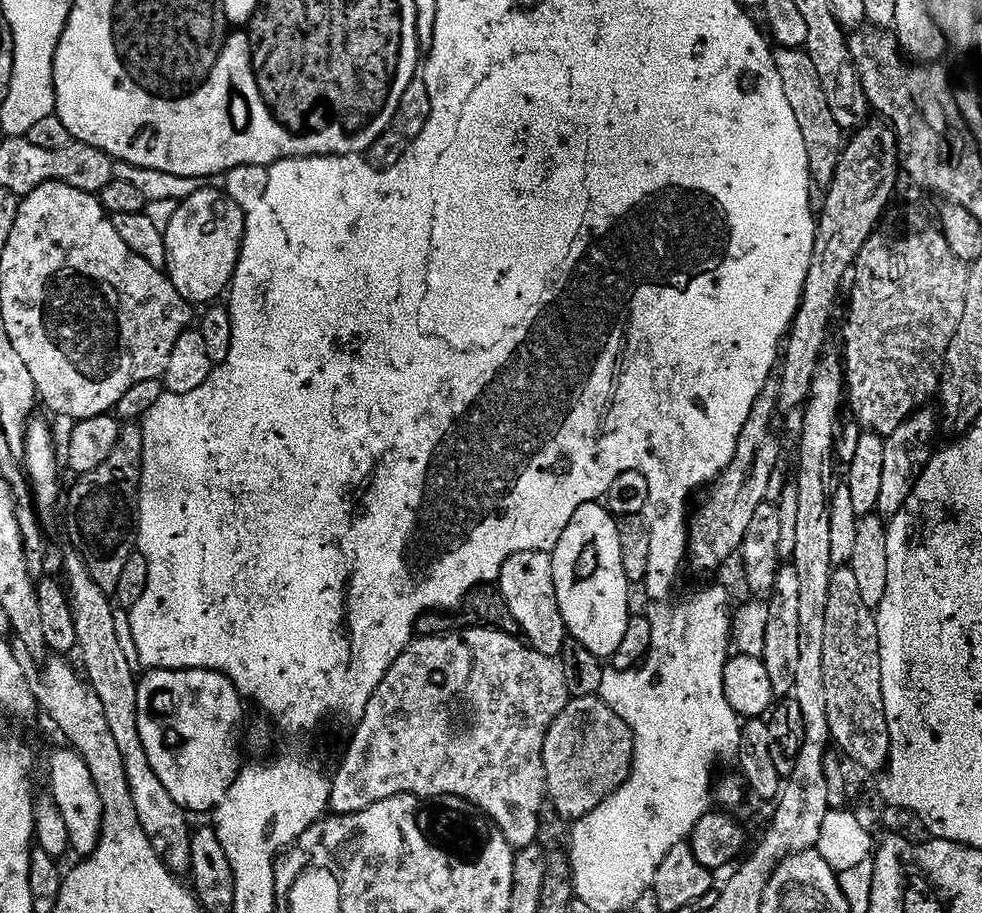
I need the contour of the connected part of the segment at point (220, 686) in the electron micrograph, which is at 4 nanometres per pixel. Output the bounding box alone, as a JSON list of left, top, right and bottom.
[136,668,245,814]

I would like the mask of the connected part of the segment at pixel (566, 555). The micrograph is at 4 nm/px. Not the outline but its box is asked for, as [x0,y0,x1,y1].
[552,502,628,658]

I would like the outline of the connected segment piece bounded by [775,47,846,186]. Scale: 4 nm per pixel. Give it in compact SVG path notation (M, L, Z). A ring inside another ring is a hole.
M781 47L779 51L775 53L776 69L782 78L782 90L786 94L786 102L790 102L790 110L794 110L798 130L802 130L808 170L817 185L827 186L832 183L836 173L840 154L846 143L845 133L838 126L838 122L834 122L834 114L830 114L830 102L826 102L826 94L822 94L818 73L814 71L814 62L810 62L808 53L786 47Z

